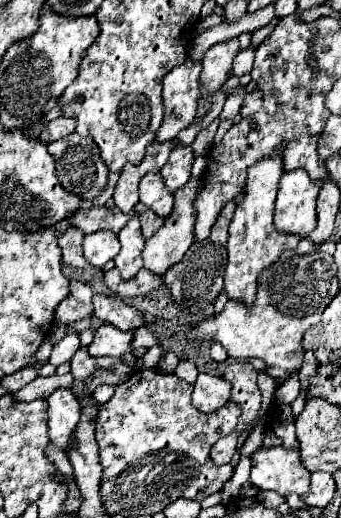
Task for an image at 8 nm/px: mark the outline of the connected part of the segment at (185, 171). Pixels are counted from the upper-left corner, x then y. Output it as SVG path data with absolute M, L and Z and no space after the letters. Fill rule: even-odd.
M185 146L173 148L167 164L161 168L161 178L169 192L175 192L181 186L185 186L185 182L191 178L191 164L193 164L191 148Z

